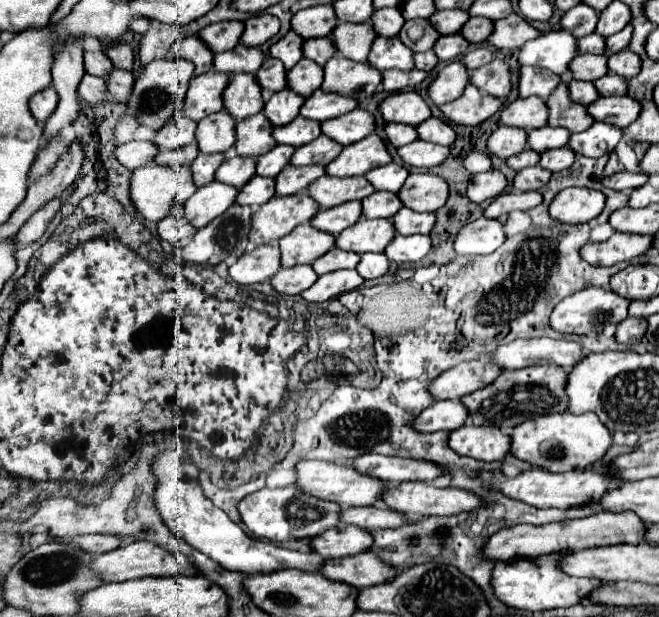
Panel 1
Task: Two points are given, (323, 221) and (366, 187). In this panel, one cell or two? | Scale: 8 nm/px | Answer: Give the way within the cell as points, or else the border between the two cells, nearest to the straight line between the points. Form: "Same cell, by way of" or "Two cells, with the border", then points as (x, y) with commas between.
Two cells, with the border (320, 210), (327, 210), (331, 207), (338, 207), (339, 205), (342, 205), (343, 203), (348, 203), (349, 201), (361, 201)

